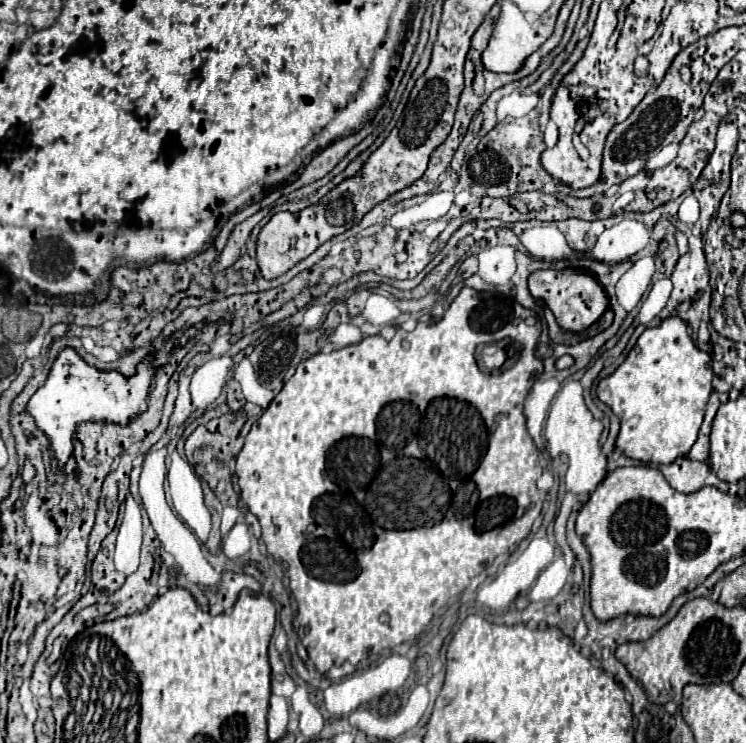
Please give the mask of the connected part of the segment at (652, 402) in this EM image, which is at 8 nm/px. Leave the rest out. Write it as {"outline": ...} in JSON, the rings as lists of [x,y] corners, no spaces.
{"outline":[[[670,316],[660,326],[646,328],[626,360],[610,376],[602,378],[596,388],[598,400],[610,406],[622,424],[616,438],[616,448],[628,458],[640,460],[644,464],[668,464],[678,456],[686,456],[696,442],[704,418],[706,402],[712,392],[712,376],[711,355],[696,348],[688,332],[688,324],[682,318]]]}

